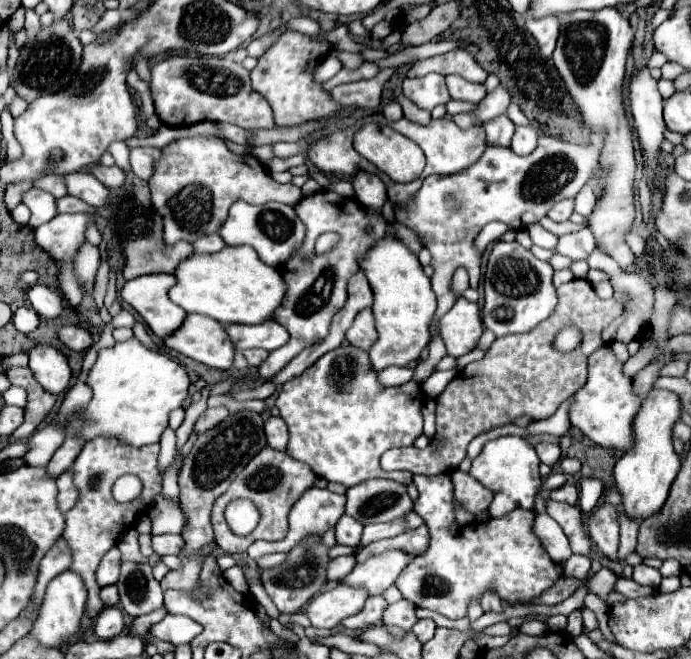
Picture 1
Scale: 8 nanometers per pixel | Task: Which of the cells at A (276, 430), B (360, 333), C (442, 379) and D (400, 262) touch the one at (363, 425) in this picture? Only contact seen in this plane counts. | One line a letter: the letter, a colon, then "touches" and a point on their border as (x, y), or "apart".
A: touches (287, 430)
B: touches (356, 347)
C: touches (423, 391)
D: touches (370, 364)

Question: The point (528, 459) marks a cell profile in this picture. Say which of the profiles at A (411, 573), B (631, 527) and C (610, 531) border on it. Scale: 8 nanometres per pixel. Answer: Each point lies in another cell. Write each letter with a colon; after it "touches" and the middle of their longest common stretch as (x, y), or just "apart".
A: touches (512, 510)
B: apart
C: apart

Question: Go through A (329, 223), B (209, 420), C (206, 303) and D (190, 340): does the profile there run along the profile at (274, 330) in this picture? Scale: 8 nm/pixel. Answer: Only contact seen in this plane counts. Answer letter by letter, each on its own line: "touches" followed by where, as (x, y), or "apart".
A: touches (285, 330)
B: apart
C: touches (247, 323)
D: touches (230, 338)

